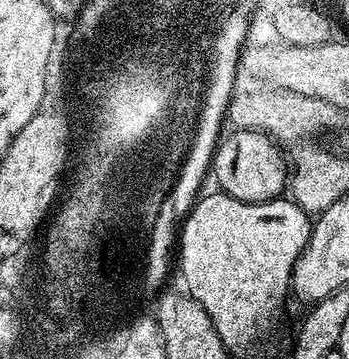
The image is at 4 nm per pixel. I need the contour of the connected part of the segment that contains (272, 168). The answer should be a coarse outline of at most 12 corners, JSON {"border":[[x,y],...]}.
{"border":[[257,130],[218,144],[211,175],[241,202],[287,185],[281,147]]}

